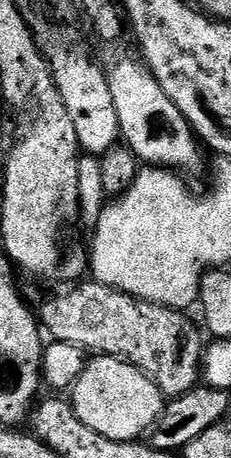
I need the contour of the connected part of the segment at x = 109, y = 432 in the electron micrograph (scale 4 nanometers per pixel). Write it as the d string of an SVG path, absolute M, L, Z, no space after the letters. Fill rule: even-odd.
M103 356L93 357L87 363L70 390L70 401L86 428L94 428L94 432L106 436L106 440L119 442L143 439L155 427L166 405L160 389L138 367L121 358Z

